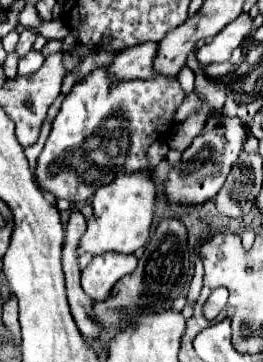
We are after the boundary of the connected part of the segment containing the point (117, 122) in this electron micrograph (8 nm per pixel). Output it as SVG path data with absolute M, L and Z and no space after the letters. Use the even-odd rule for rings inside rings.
M96 68L64 98L52 122L50 136L36 160L36 182L44 192L82 204L96 188L110 184L118 174L146 168L146 150L156 140L166 140L176 128L172 116L182 104L184 90L178 80L156 76L154 80L130 80L110 84L106 68Z

